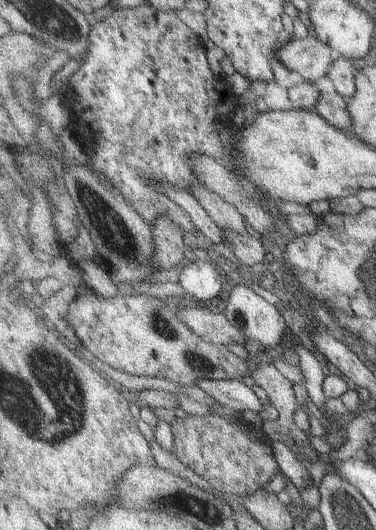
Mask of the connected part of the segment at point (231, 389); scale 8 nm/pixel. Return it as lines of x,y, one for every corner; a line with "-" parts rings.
239,379
199,381
198,387
220,404
234,408
237,412
263,411
263,403
257,393

